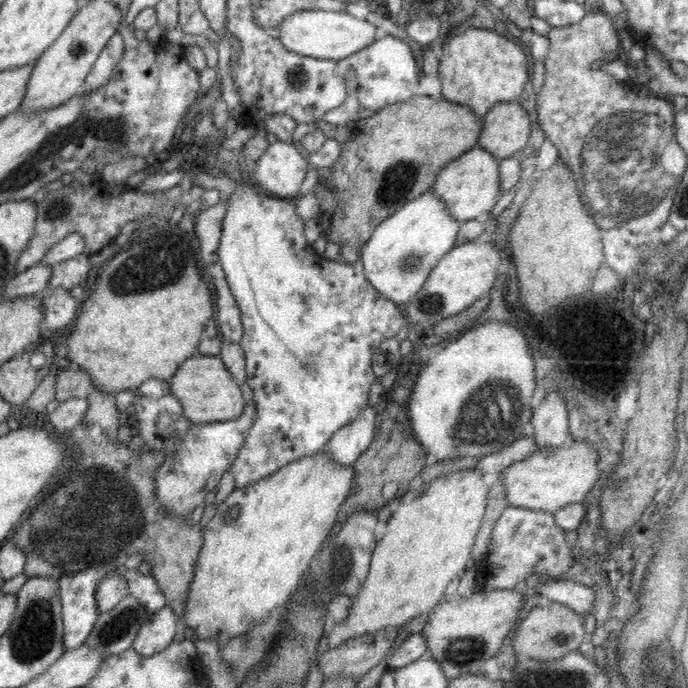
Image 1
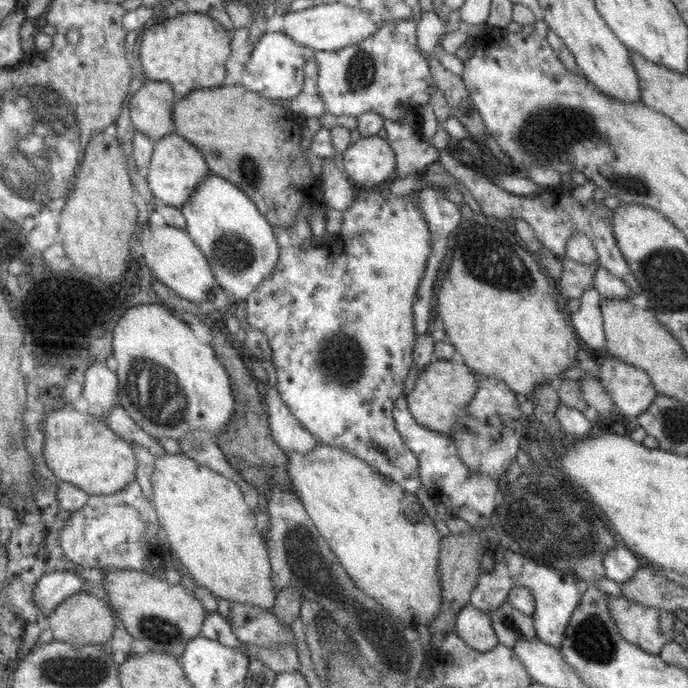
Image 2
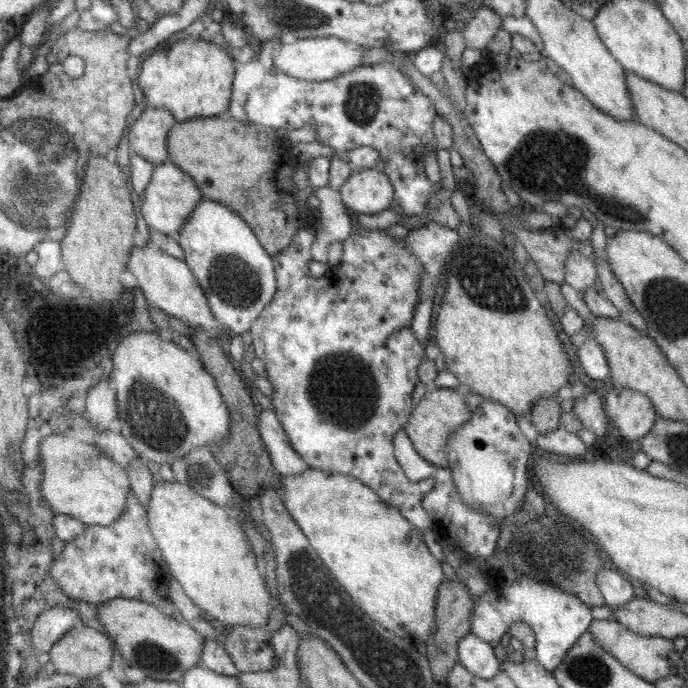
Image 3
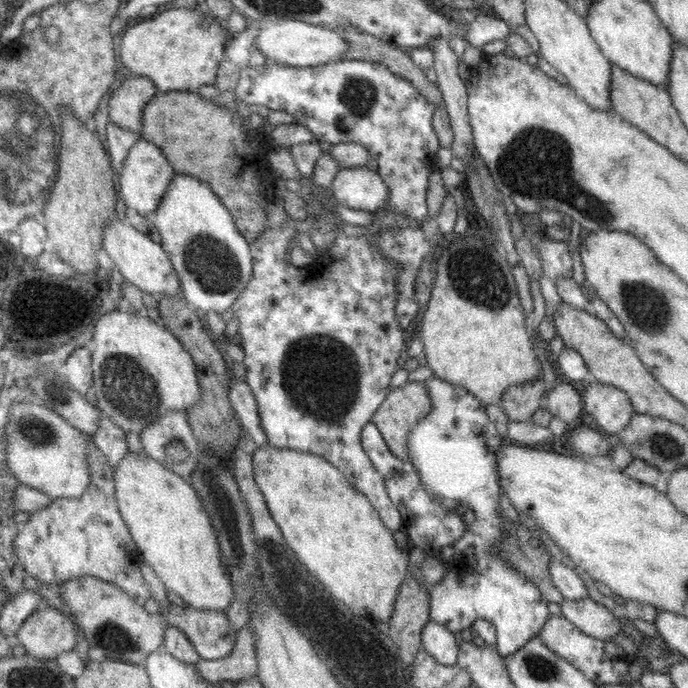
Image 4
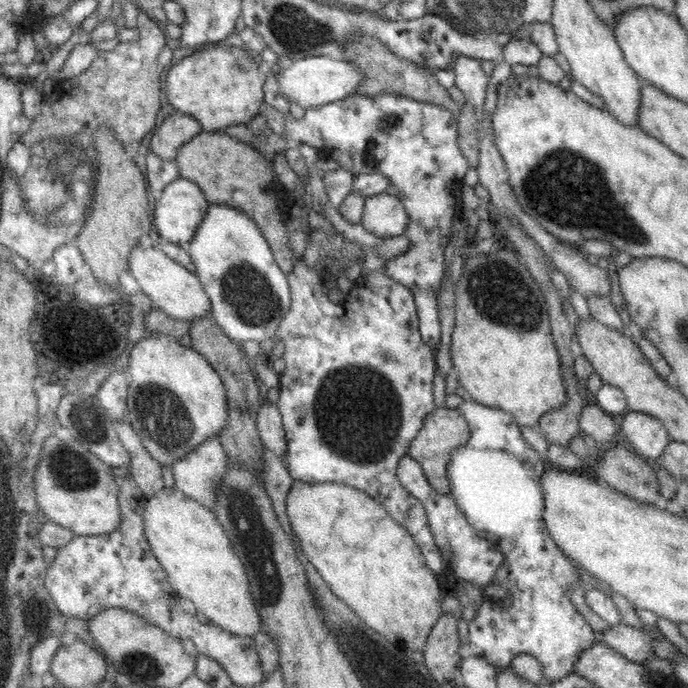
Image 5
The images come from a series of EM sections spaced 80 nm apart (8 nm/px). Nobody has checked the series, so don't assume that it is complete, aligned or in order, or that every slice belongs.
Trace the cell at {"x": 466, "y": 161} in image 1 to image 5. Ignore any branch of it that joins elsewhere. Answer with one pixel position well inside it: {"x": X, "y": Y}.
{"x": 180, "y": 212}

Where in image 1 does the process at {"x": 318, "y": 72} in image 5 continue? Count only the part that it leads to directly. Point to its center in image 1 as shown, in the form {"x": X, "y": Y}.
{"x": 335, "y": 36}

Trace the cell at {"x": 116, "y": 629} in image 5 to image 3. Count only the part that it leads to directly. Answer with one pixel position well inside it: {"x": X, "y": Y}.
{"x": 156, "y": 647}

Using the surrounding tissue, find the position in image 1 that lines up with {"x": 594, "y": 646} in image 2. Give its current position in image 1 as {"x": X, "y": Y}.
{"x": 40, "y": 642}

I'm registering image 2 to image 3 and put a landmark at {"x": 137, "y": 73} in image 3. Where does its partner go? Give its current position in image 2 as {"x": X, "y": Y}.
{"x": 133, "y": 42}

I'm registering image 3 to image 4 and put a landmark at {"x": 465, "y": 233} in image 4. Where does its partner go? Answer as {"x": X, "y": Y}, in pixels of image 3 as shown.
{"x": 465, "y": 231}

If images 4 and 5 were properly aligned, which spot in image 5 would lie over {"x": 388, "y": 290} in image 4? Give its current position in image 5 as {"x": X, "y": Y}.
{"x": 417, "y": 316}

